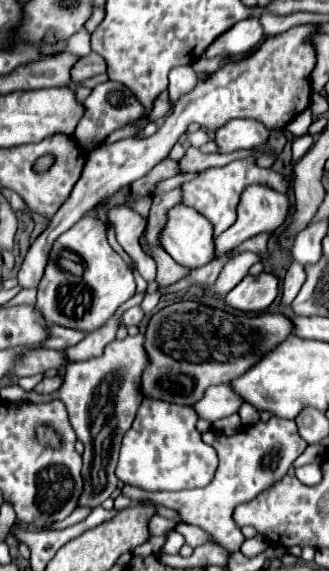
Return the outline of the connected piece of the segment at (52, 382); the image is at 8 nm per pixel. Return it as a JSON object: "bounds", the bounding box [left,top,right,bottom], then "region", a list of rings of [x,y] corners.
{"bounds":[35,375,63,393],"region":[[[55,375],[55,377],[45,377],[37,387],[35,387],[35,391],[37,393],[53,393],[53,391],[57,391],[59,387],[61,387],[61,383],[63,383],[63,377],[61,375]]]}

